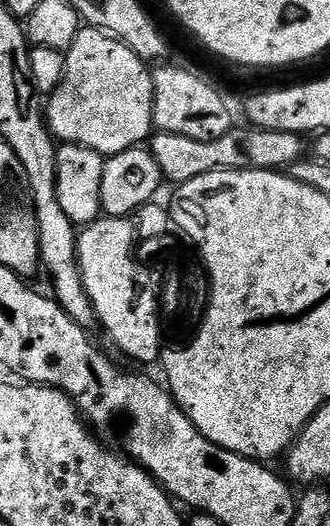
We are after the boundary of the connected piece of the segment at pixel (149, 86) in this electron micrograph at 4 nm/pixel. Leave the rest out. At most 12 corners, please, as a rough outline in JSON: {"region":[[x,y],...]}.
{"region":[[80,29],[45,102],[60,143],[104,156],[153,134],[155,79]]}

